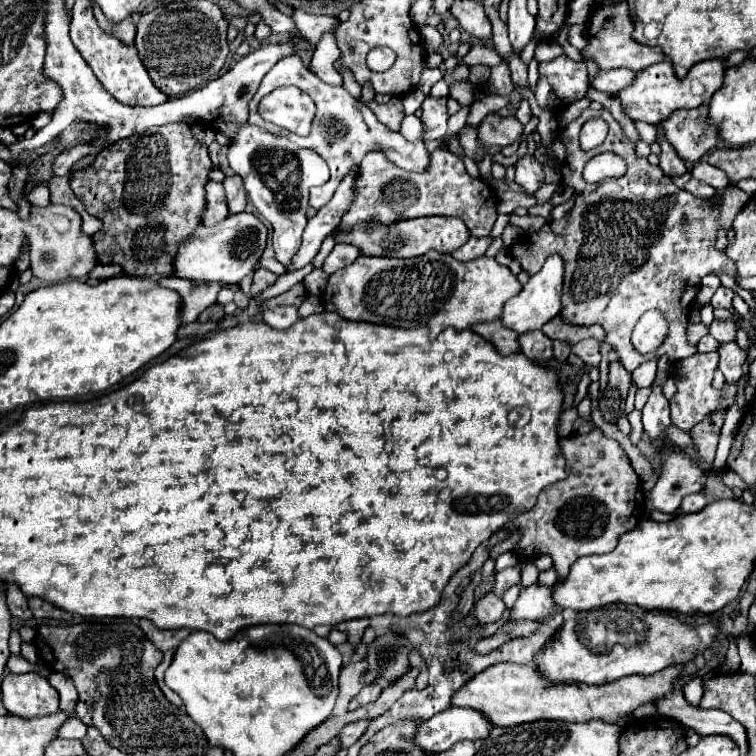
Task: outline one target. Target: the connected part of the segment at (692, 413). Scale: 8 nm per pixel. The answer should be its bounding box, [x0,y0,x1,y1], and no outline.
[671,352,737,430]

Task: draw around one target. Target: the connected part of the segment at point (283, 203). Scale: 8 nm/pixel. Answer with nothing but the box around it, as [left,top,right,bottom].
[227,122,329,266]

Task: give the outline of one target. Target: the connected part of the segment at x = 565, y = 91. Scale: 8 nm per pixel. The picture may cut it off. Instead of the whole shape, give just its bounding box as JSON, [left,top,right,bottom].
[539,56,589,104]

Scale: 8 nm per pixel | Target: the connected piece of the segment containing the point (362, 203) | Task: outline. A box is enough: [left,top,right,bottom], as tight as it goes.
[341,148,495,236]

